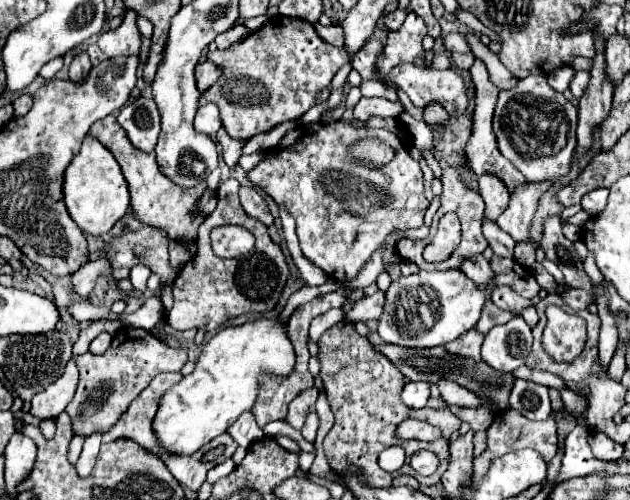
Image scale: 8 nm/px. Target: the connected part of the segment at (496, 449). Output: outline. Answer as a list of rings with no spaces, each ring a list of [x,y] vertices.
[[[550,388],[550,400],[552,400],[552,412],[550,418],[542,420],[542,422],[534,422],[528,420],[526,416],[514,412],[514,410],[504,410],[500,414],[496,414],[492,426],[486,430],[488,434],[488,448],[482,456],[478,456],[474,460],[474,480],[482,480],[482,476],[486,476],[486,468],[490,468],[490,460],[496,460],[498,456],[504,456],[506,452],[514,452],[520,448],[534,448],[538,450],[538,454],[550,462],[556,454],[558,454],[558,426],[556,426],[556,414],[564,412],[564,402],[560,398],[560,390]]]

